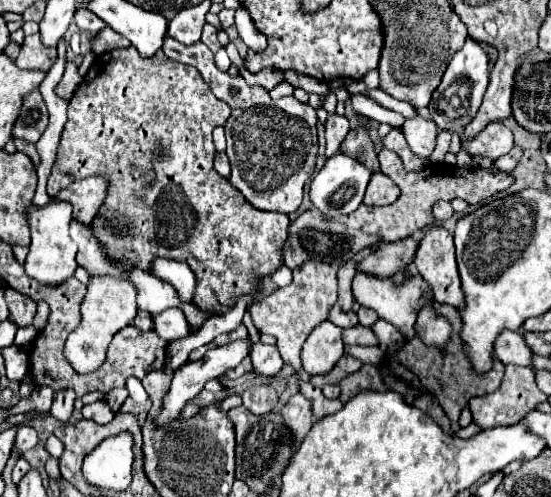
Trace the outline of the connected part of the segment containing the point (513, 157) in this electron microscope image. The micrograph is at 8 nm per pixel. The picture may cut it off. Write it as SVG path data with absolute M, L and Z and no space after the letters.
M514 146L506 156L502 156L502 158L498 158L494 164L494 170L502 170L502 172L512 172L514 168L516 168L516 164L520 162L520 158L522 158L522 148L518 148L518 146Z

